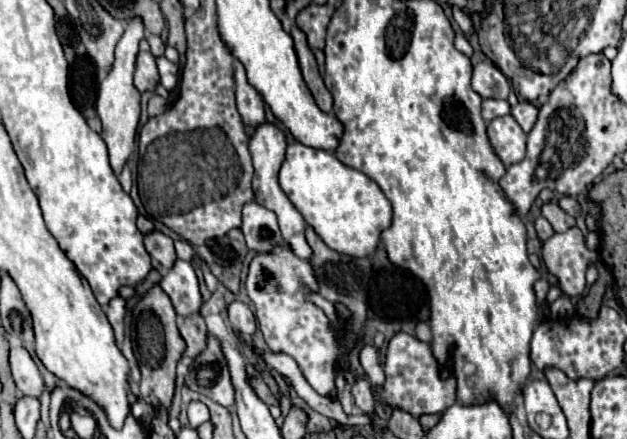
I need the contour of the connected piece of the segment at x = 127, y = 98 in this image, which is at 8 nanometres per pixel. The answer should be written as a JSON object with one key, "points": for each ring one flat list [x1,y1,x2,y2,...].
{"points":[[134,18,128,22,126,32,122,40,116,46,116,60,114,68,106,74,106,78,100,82,100,92,98,92,98,102,96,110,102,120,102,140,108,144,110,152,110,164,114,174,118,176,124,168,124,164,130,160,134,152,134,140,136,140,136,128,138,128,138,118,140,118,140,92,132,84,134,76,134,64,136,64,136,54,138,54,138,44,144,38,144,26,140,18]]}

